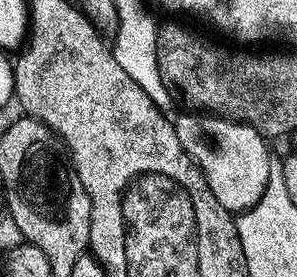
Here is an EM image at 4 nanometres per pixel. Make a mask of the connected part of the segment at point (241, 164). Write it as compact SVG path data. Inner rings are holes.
M205 113L188 114L176 120L177 136L185 152L201 166L219 205L234 213L244 213L259 205L263 193L267 193L271 169L275 166L265 136L246 123L233 123L230 119L210 117Z

